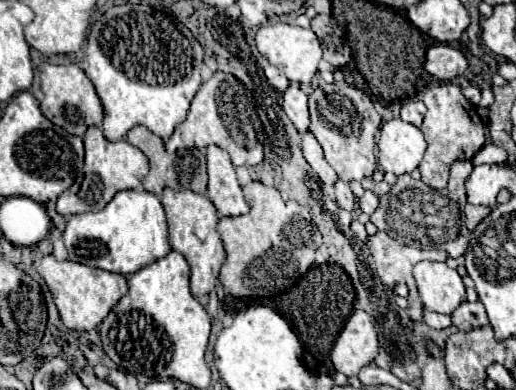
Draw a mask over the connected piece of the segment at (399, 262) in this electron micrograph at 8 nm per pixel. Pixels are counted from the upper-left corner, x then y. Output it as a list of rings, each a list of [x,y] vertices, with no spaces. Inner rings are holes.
[[[377,232],[373,236],[367,236],[367,248],[373,256],[377,276],[385,286],[395,286],[397,282],[407,284],[409,288],[409,316],[413,320],[421,320],[423,304],[419,300],[419,292],[415,286],[415,280],[411,276],[411,270],[421,260],[447,260],[447,252],[439,248],[431,250],[419,250],[411,246],[397,244],[393,238],[389,238],[385,232]]]

